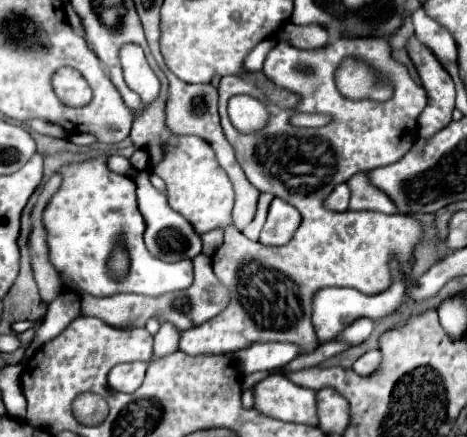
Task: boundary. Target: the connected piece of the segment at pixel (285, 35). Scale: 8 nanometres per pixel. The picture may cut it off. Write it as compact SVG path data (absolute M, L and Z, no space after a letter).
M284 25L284 29L278 33L276 39L290 43L292 47L304 49L304 51L316 51L316 49L328 45L328 33L324 29L320 29L318 25L310 25L310 27Z

